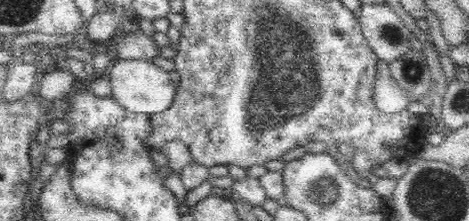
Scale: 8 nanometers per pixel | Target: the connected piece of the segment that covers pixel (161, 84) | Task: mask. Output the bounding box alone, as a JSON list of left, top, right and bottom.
[105,58,175,116]

